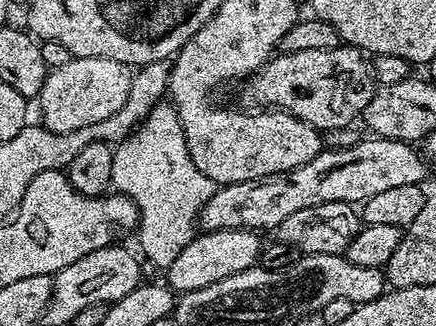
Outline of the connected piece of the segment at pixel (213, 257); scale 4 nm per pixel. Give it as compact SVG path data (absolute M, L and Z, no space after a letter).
M210 230L197 233L166 269L167 285L177 295L182 295L198 288L210 288L210 284L218 284L218 280L226 280L226 276L253 269L260 260L260 238L261 235L255 230Z

